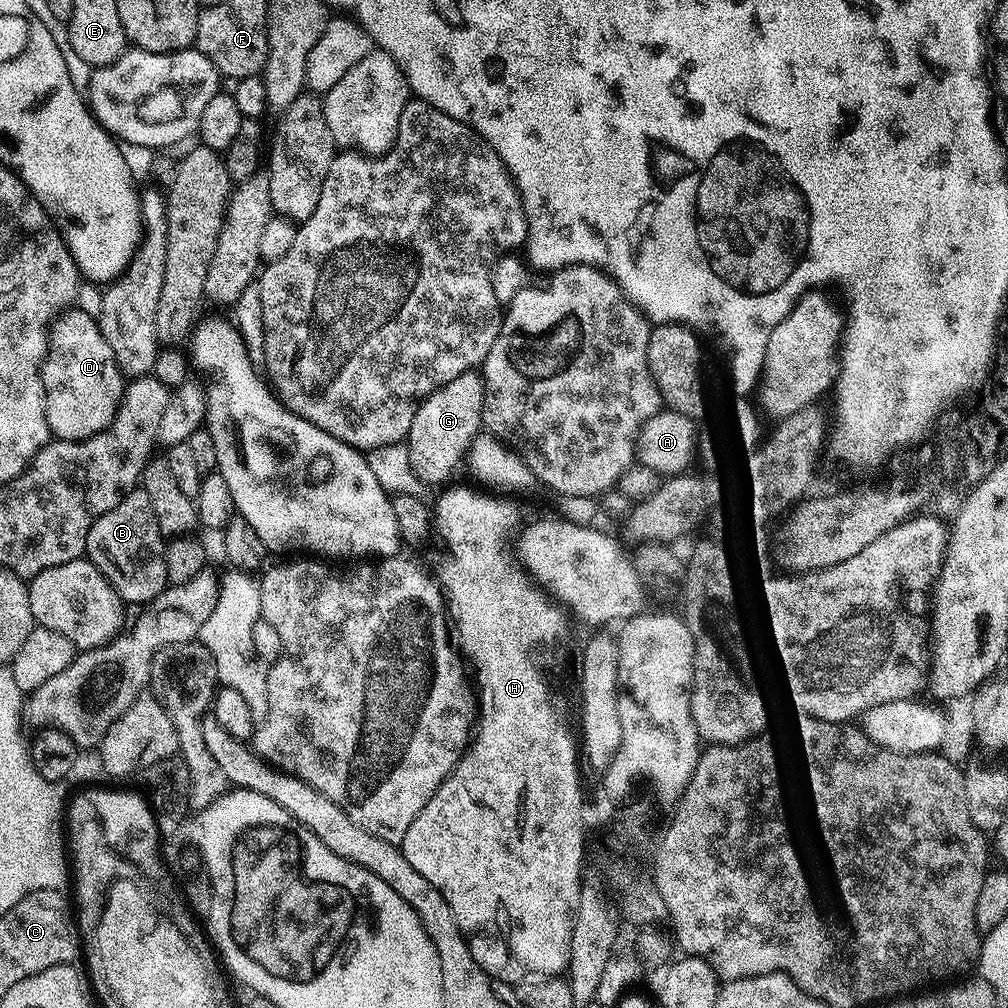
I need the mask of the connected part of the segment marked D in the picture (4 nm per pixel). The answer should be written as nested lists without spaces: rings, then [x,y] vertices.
[[[73,306],[56,317],[48,333],[48,355],[44,357],[44,365],[40,368],[40,377],[44,387],[48,431],[55,439],[88,439],[110,428],[124,396],[126,377],[114,358],[114,350],[110,350],[106,338],[102,338],[102,330],[93,313],[91,316],[83,312],[80,306]]]

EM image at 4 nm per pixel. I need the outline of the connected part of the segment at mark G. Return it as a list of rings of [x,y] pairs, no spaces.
[[[473,370],[467,372],[466,374],[458,374],[458,378],[450,378],[450,382],[446,382],[440,388],[435,388],[435,390],[428,396],[424,398],[424,401],[418,406],[418,410],[414,414],[414,422],[410,422],[410,430],[408,431],[406,437],[406,447],[409,452],[409,462],[410,466],[413,468],[413,473],[420,479],[424,486],[430,486],[430,484],[440,484],[443,485],[448,475],[455,470],[456,467],[461,467],[462,459],[465,457],[469,446],[472,445],[473,438],[481,431],[482,421],[480,418],[480,411],[484,405],[484,384],[482,381],[482,376],[479,371]]]

